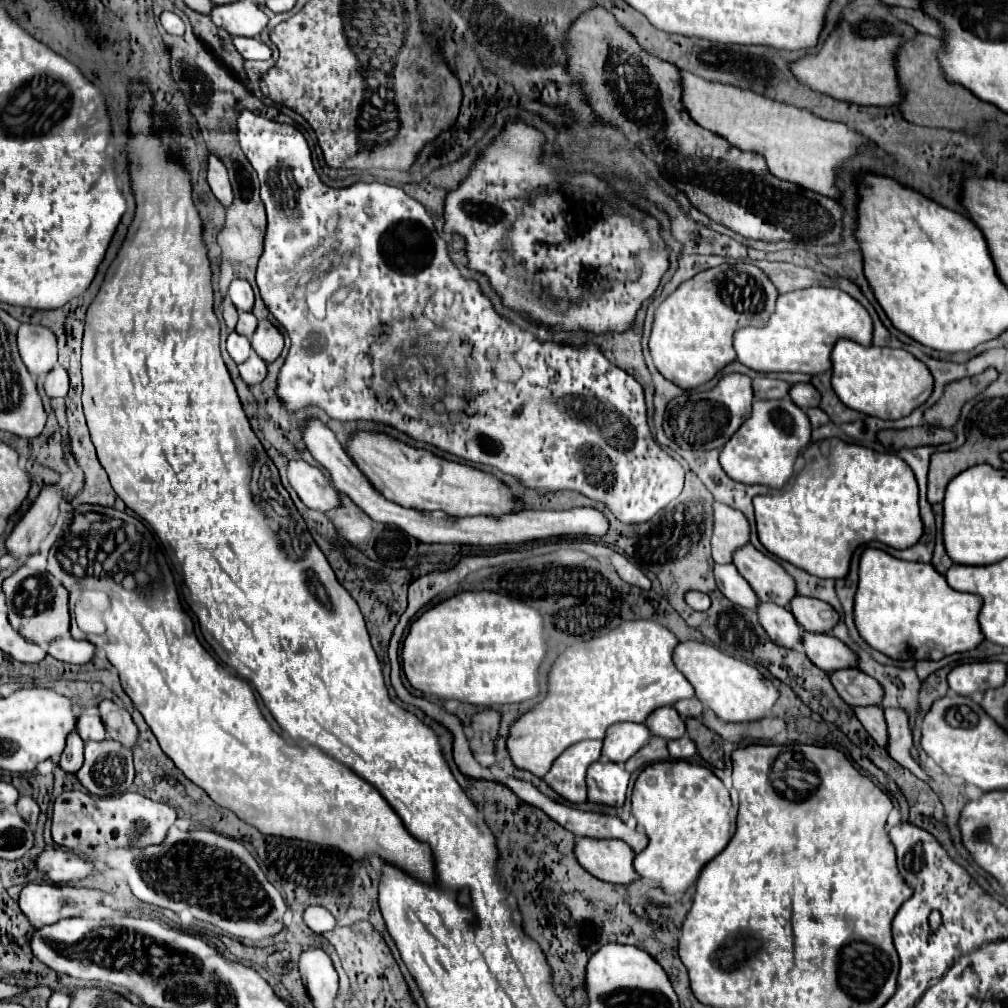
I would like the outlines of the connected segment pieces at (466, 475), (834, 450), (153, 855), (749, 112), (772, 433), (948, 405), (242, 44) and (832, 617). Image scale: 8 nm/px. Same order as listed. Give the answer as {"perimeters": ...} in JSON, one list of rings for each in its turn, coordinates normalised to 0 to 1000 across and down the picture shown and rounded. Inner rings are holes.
{"perimeters":[[[[353,428],[343,438],[343,449],[375,489],[403,505],[440,507],[446,513],[500,513],[502,509],[516,509],[520,505],[520,499],[508,491],[506,483],[490,471],[438,455],[423,445],[407,443],[383,430]]],[[[817,436],[798,445],[800,461],[788,481],[768,491],[752,491],[748,495],[750,523],[756,541],[770,553],[788,559],[812,572],[835,574],[841,570],[847,547],[865,537],[873,537],[887,545],[901,545],[911,539],[917,529],[911,503],[911,479],[901,461],[889,451],[869,449],[861,443],[837,439],[833,436]]],[[[171,820],[161,838],[115,842],[103,854],[125,868],[131,886],[139,894],[165,900],[173,906],[187,902],[194,912],[210,916],[232,930],[258,934],[282,920],[286,900],[280,886],[264,872],[254,852],[234,832],[206,822],[183,826]]],[[[677,72],[677,76],[679,104],[683,104],[685,116],[694,126],[718,136],[734,150],[756,154],[762,170],[772,178],[831,197],[831,188],[827,184],[829,168],[835,166],[837,158],[855,148],[859,140],[853,136],[853,132],[839,128],[837,122],[817,120],[806,112],[800,112],[800,108],[774,104],[746,90],[704,82],[687,72]]],[[[782,394],[774,398],[748,398],[746,412],[730,428],[730,432],[718,441],[714,449],[714,461],[722,473],[734,479],[760,481],[776,485],[786,473],[788,457],[796,443],[804,439],[804,418],[800,410],[788,402]]],[[[978,366],[972,372],[942,380],[937,388],[937,394],[925,406],[921,406],[917,410],[917,418],[927,424],[946,424],[948,418],[952,416],[952,408],[954,408],[956,400],[966,396],[988,376],[990,376],[990,368]]],[[[232,37],[232,45],[242,59],[268,59],[270,49],[252,37]]],[[[796,590],[786,594],[784,606],[790,612],[790,616],[798,622],[798,626],[802,628],[821,628],[833,616],[833,610],[821,598],[802,594]]]]}

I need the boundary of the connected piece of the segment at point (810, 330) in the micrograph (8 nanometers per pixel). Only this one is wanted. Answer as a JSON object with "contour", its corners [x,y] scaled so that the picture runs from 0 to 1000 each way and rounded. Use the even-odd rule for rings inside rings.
{"contour":[[[802,285],[774,293],[770,299],[770,309],[760,324],[732,326],[728,332],[728,346],[736,362],[754,370],[792,368],[812,372],[825,366],[823,350],[831,336],[843,336],[863,344],[865,316],[861,309],[835,287]]]}

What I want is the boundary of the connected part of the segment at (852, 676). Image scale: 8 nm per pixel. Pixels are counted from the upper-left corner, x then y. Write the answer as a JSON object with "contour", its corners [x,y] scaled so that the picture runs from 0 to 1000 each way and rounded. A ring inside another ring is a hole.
{"contour":[[[835,664],[829,668],[823,668],[823,676],[829,682],[831,689],[843,701],[873,699],[877,693],[875,680],[863,670],[855,668],[853,664]]]}

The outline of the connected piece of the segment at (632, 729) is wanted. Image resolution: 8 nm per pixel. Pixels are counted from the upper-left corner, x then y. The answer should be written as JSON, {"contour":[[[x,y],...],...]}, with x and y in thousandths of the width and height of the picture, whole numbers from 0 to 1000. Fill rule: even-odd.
{"contour":[[[639,717],[605,719],[599,731],[597,749],[607,757],[621,757],[641,735],[645,727]]]}

